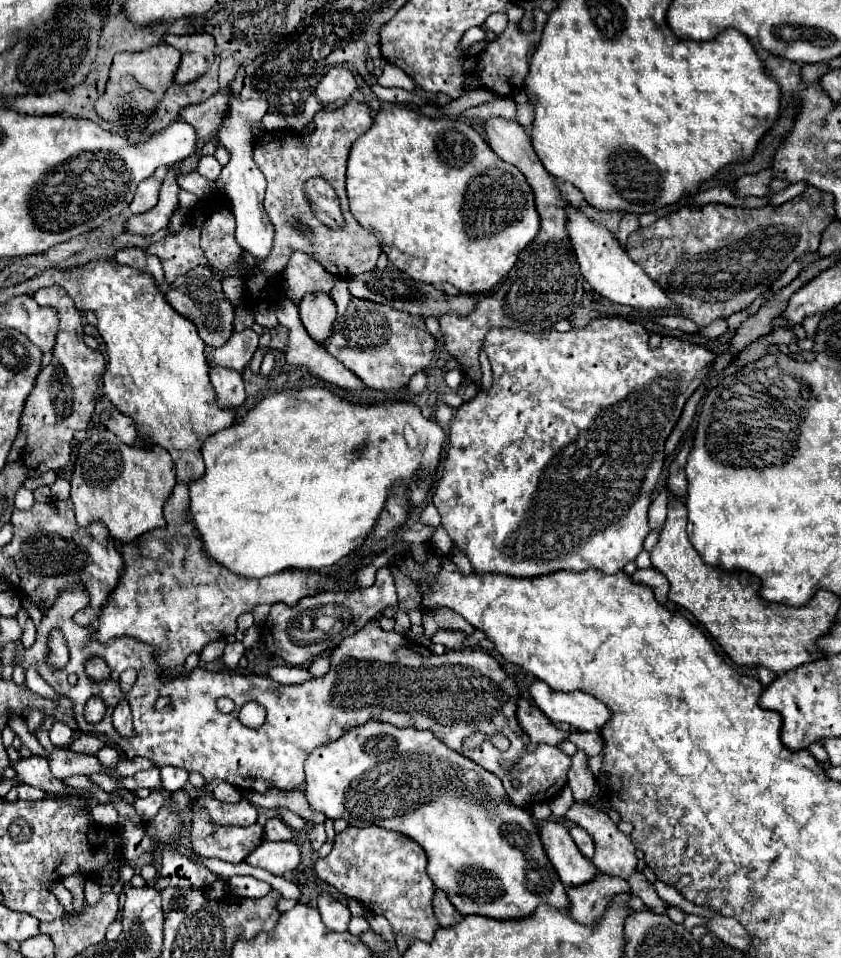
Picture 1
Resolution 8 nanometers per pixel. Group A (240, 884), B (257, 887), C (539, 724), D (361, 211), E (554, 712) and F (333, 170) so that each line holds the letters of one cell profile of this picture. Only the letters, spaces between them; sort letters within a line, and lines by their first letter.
A B
C
D
E
F

